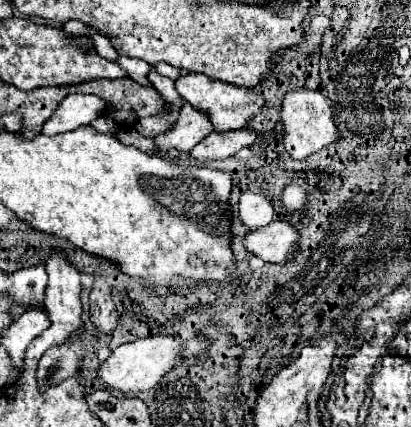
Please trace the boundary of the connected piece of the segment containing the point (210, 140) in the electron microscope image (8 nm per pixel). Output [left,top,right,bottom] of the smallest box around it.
[190,129,256,165]

